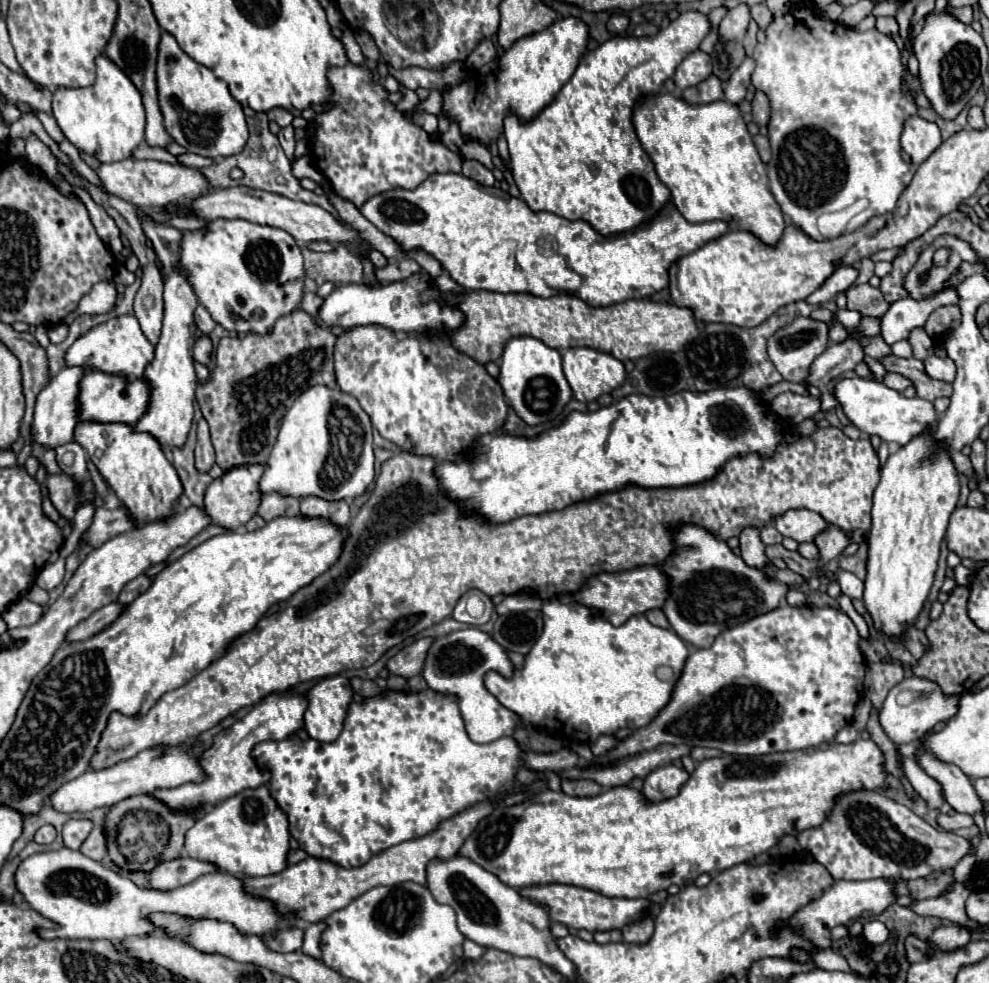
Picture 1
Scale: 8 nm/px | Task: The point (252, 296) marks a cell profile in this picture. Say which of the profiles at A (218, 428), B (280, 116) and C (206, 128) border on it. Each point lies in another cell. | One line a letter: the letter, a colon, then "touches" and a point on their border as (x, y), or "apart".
A: touches (272, 327)
B: apart
C: apart

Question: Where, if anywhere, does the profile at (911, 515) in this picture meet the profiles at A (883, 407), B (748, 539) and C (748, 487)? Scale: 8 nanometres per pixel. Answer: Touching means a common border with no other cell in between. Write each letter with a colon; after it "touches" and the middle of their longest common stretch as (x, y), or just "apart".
A: touches (914, 436)
B: apart
C: touches (871, 499)

